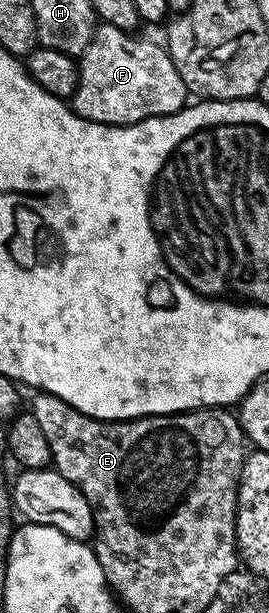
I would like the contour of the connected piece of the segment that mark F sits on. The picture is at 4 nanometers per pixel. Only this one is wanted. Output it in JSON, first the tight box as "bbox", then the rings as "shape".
{"bbox":[73,24,188,125],"shape":[[[100,24],[96,28],[93,39],[78,58],[79,82],[73,98],[73,108],[77,115],[106,125],[136,125],[150,117],[176,113],[188,104],[187,88],[166,48],[160,42],[158,45],[155,41],[135,36],[139,35],[112,25]]]}

